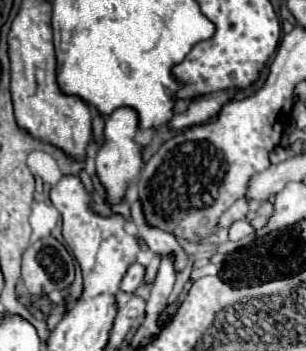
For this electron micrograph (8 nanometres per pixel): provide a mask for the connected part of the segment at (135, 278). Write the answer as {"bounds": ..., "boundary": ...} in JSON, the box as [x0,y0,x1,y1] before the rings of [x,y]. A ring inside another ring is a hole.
{"bounds":[120,262,146,294],"boundary":[[[134,262],[134,264],[128,268],[126,276],[122,278],[120,290],[122,290],[122,292],[126,292],[126,294],[132,294],[132,292],[142,284],[142,280],[144,280],[144,272],[146,272],[146,268],[144,268],[142,264]]]}

